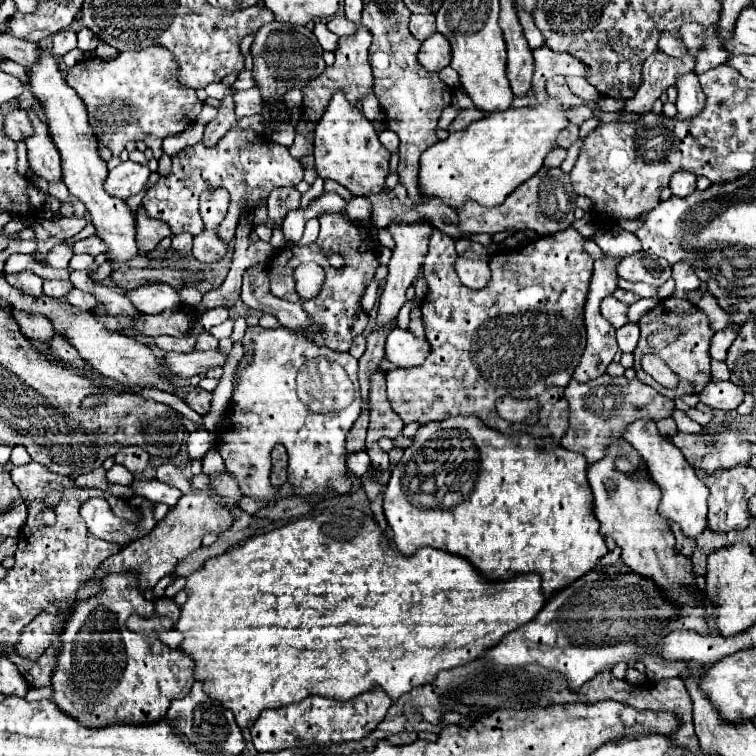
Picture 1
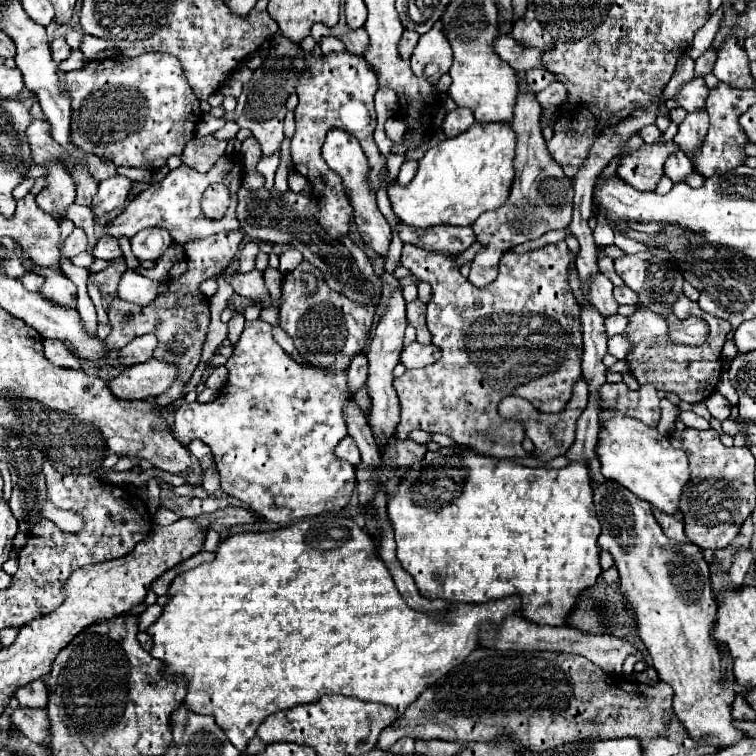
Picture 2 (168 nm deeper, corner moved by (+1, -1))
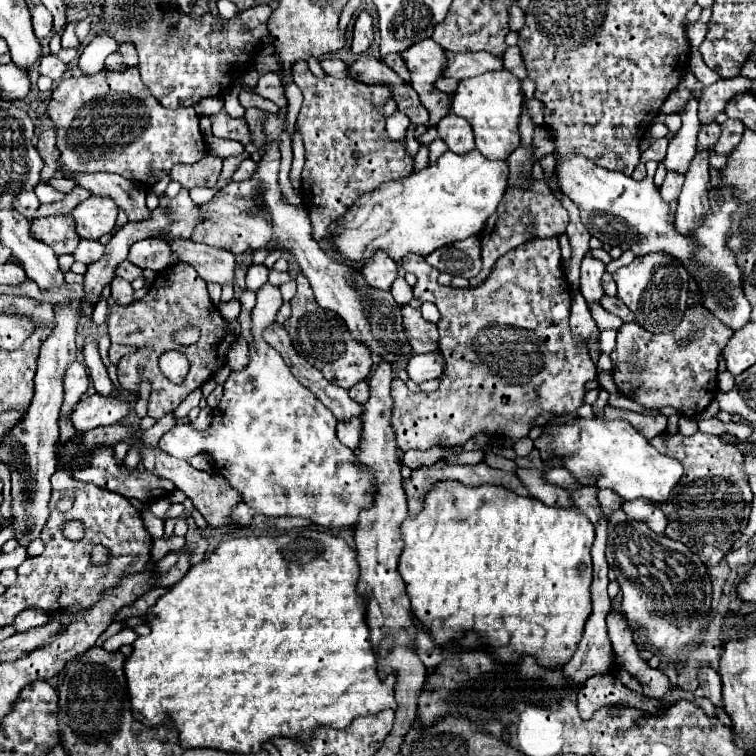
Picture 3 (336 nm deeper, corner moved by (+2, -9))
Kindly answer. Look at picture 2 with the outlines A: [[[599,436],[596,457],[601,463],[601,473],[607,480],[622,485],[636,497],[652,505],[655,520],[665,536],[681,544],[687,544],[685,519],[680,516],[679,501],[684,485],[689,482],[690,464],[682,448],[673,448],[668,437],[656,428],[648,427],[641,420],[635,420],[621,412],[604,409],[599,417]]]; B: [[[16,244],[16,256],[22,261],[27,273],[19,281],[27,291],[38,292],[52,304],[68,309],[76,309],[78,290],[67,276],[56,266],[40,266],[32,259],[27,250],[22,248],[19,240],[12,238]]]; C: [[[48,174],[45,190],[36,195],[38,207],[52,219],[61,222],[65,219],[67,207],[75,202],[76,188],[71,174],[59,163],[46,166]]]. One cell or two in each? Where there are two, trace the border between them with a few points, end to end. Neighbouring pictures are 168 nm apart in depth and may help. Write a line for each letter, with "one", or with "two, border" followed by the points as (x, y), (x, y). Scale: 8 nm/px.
A: two, border (652, 508), (656, 507), (680, 517)
B: two, border (28, 272), (36, 272), (43, 278), (42, 283), (37, 289), (38, 291)
C: one

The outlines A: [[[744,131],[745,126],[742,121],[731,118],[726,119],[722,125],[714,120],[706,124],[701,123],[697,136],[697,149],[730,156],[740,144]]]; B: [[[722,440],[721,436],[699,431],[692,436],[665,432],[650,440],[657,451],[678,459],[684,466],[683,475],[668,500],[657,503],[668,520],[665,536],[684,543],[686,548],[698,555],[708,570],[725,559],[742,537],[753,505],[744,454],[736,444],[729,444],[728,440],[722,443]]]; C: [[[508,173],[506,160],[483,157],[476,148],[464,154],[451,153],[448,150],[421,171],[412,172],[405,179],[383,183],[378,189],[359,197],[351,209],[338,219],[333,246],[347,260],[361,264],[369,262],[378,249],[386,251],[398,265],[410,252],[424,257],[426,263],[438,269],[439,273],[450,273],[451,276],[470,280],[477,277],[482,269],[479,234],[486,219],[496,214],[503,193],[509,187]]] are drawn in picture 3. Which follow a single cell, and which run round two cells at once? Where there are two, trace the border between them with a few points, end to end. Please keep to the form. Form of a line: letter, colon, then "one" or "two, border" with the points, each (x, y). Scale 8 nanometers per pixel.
A: two, border (720, 125), (719, 136), (710, 149)
B: one
C: two, border (478, 236), (473, 234), (469, 237), (455, 240), (452, 243), (444, 244), (424, 257)

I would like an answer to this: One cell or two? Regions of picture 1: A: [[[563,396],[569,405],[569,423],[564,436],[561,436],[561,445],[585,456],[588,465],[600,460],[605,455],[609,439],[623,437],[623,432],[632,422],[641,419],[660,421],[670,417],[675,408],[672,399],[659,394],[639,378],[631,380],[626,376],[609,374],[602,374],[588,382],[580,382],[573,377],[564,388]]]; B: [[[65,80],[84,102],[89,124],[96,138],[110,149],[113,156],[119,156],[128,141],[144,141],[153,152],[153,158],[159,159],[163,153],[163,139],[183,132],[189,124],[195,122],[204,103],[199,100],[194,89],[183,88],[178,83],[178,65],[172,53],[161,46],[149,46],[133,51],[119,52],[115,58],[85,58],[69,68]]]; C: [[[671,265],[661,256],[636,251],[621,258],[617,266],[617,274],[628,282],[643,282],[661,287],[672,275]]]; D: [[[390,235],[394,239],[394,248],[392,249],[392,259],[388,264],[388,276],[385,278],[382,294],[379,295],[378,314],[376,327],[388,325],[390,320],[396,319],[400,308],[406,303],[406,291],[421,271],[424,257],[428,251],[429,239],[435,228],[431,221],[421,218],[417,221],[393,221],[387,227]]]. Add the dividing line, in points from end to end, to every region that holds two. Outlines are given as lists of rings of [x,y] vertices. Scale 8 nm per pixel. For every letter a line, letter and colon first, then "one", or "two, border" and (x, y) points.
A: one
B: one
C: one
D: one

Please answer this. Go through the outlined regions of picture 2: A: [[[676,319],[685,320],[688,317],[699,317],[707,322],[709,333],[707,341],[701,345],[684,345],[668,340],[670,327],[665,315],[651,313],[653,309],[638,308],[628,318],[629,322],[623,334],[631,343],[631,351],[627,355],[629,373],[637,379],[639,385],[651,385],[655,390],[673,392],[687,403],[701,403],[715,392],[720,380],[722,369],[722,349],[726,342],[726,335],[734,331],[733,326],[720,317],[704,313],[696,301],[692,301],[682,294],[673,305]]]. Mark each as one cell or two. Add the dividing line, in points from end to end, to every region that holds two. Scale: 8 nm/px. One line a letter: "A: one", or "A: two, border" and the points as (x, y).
A: one

